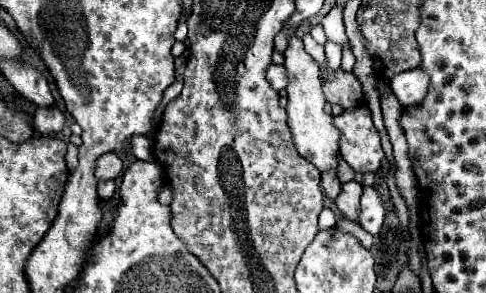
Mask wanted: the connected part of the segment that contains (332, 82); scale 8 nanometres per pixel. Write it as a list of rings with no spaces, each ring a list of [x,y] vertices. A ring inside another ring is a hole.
[[[335,71],[325,77],[323,93],[329,103],[337,103],[341,107],[355,107],[363,103],[363,89],[359,79],[353,73]]]

